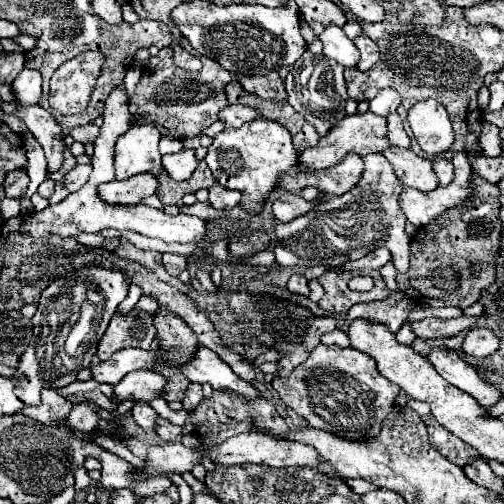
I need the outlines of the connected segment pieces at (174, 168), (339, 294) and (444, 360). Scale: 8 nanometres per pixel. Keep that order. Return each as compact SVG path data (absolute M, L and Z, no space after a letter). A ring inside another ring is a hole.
M181 150L177 154L171 154L171 158L163 160L163 168L167 170L167 174L171 174L173 180L187 180L193 170L197 168L197 158L193 154L193 150Z
M366 269L360 272L343 272L342 274L326 272L321 278L317 278L317 280L319 280L319 284L325 288L325 294L323 294L323 298L319 300L319 306L321 306L327 314L347 312L353 304L359 304L359 302L383 300L383 298L387 298L387 292L389 292L387 286L385 286L385 282L383 282L383 278L381 278L379 272L375 272L375 270ZM356 274L373 276L375 286L373 286L369 292L351 290L351 288L347 286L347 282Z
M433 348L427 354L427 360L435 366L435 370L459 390L471 394L483 408L489 408L497 400L501 400L499 390L489 386L471 364L467 364L459 352L449 348Z

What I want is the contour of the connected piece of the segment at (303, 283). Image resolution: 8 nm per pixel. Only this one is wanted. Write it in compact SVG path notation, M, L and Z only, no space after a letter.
M293 274L287 282L287 288L291 292L299 292L299 294L309 294L309 288L307 288L307 278L303 278L303 274Z

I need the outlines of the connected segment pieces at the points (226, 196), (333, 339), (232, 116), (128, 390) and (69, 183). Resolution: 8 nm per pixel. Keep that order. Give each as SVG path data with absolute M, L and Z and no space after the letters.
M213 184L209 189L208 202L217 208L217 210L225 210L225 208L233 208L239 204L239 200L243 198L241 192L235 192L235 190L227 190L223 188L221 184Z
M335 329L333 332L324 334L321 337L321 343L325 345L337 345L341 348L350 346L350 340L347 334L339 329Z
M227 106L219 118L225 122L225 128L239 128L255 118L259 118L259 110L257 108L247 108L247 106Z
M139 370L139 372L131 372L127 374L117 386L115 386L115 396L117 400L113 402L119 402L119 398L139 398L139 400L155 400L155 398L163 398L163 388L167 384L167 378L159 376L159 372L153 372L153 370Z
M75 164L63 178L63 186L69 190L69 192L75 192L79 190L87 180L89 180L89 174L91 174L91 166L85 166L85 164Z

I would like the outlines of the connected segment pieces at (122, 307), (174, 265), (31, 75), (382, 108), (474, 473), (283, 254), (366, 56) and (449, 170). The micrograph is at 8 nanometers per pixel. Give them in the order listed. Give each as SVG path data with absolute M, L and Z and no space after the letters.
M131 284L131 286L129 286L129 294L127 294L127 298L123 300L123 304L119 304L119 312L121 312L121 314L127 314L127 312L139 302L141 294L143 294L143 292L139 292L139 288L137 288L135 284Z
M163 254L161 264L163 264L163 268L165 268L171 276L179 276L179 272L187 268L185 256L179 256L179 254Z
M23 68L23 72L17 74L11 88L15 90L15 96L25 104L37 104L41 98L41 76L39 72L31 68Z
M387 88L383 92L379 92L371 102L369 102L369 112L387 118L391 112L395 112L395 108L401 104L401 98L395 90Z
M471 458L471 460L463 466L463 472L465 472L465 476L467 476L469 480L473 480L475 484L479 484L479 486L483 486L483 488L487 488L487 490L493 490L493 492L497 492L497 494L501 492L503 482L501 482L499 476L495 476L495 474L491 472L487 460L483 460L483 458Z
M367 154L362 159L365 163L365 170L363 170L363 176L359 178L359 184L355 184L355 188L351 188L351 192L345 192L343 196L323 194L323 196L327 196L327 200L315 200L315 208L311 208L311 212L307 212L307 216L299 216L287 224L273 218L273 236L277 238L275 240L275 260L281 266L319 266L319 264L335 266L335 264L343 264L349 260L359 260L365 254L369 254L371 250L385 246L393 256L395 268L399 272L407 272L407 268L409 268L409 236L405 234L407 218L403 216L403 210L399 208L399 194L403 190L401 182L395 176L387 158L383 158L381 154Z
M359 36L353 42L355 42L355 46L357 46L359 54L361 54L361 60L359 60L357 68L359 70L369 70L379 60L379 48L377 48L377 44L371 38L367 38L367 36Z
M435 160L435 172L439 176L441 186L447 186L453 180L453 164L447 160Z

